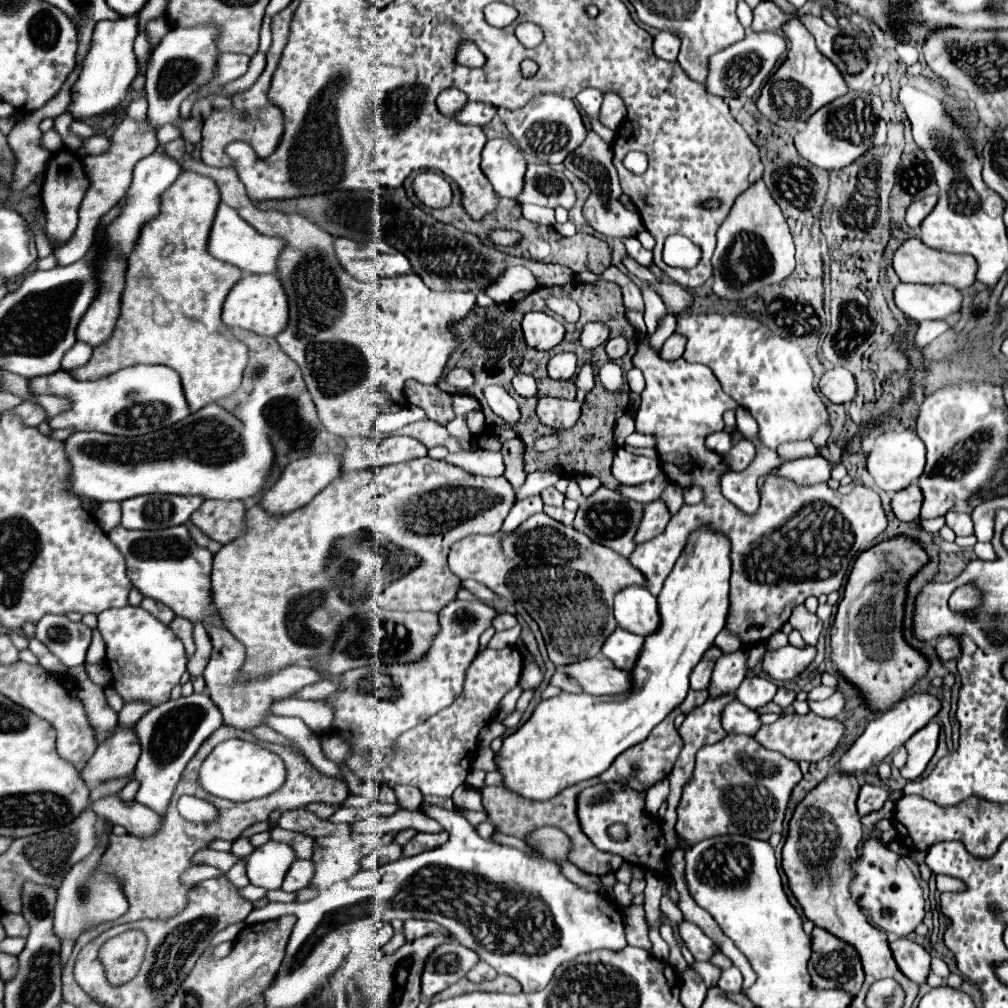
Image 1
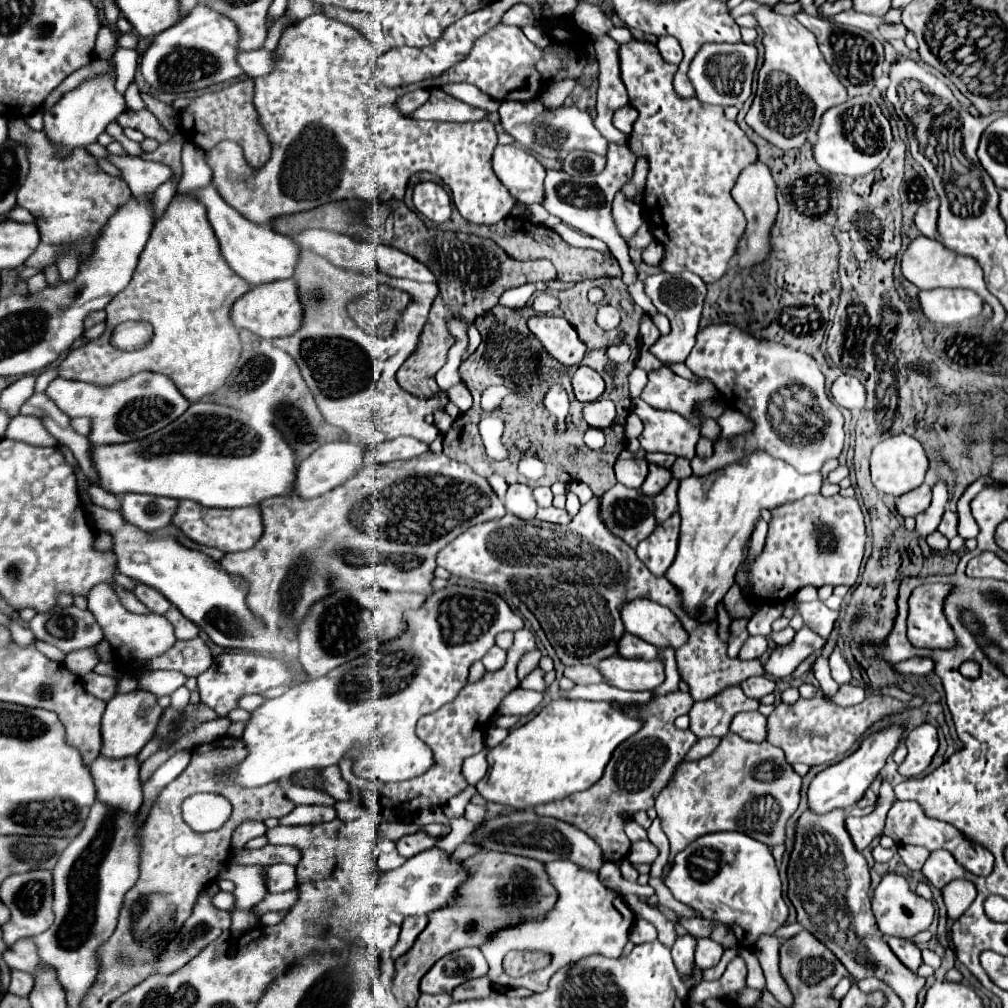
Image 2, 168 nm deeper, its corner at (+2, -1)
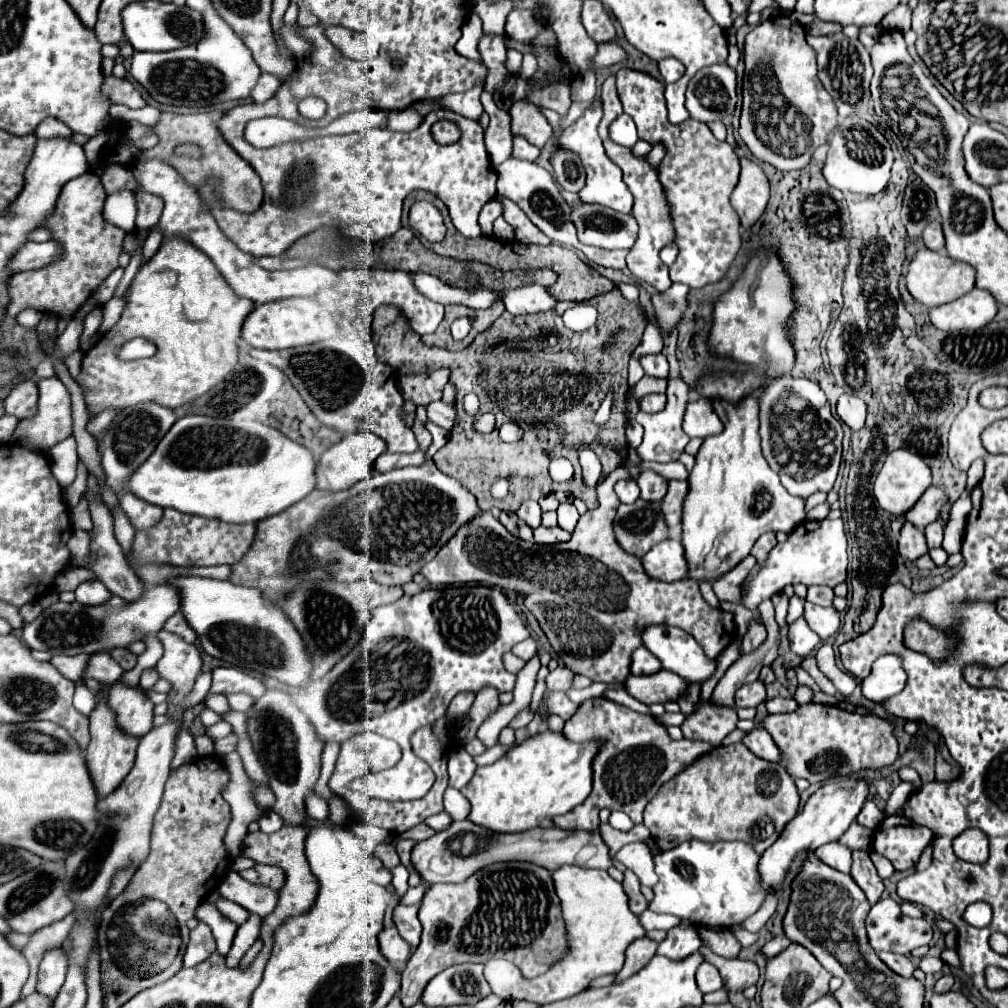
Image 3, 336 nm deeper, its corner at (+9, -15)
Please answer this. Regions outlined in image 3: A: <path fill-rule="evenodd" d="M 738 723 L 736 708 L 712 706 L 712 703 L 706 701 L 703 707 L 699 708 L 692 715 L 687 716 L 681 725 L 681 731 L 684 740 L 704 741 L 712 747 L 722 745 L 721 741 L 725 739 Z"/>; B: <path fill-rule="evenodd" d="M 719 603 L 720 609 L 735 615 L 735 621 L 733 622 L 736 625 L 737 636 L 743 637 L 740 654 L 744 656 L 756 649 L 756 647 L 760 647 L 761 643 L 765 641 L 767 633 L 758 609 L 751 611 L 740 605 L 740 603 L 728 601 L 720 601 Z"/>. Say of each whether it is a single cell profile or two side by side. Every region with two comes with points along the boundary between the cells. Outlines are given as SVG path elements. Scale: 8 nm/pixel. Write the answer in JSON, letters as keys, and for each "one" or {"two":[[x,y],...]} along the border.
{"A":"one","B":{"two":[[762,623],[759,620],[752,619],[748,623],[743,636]]}}

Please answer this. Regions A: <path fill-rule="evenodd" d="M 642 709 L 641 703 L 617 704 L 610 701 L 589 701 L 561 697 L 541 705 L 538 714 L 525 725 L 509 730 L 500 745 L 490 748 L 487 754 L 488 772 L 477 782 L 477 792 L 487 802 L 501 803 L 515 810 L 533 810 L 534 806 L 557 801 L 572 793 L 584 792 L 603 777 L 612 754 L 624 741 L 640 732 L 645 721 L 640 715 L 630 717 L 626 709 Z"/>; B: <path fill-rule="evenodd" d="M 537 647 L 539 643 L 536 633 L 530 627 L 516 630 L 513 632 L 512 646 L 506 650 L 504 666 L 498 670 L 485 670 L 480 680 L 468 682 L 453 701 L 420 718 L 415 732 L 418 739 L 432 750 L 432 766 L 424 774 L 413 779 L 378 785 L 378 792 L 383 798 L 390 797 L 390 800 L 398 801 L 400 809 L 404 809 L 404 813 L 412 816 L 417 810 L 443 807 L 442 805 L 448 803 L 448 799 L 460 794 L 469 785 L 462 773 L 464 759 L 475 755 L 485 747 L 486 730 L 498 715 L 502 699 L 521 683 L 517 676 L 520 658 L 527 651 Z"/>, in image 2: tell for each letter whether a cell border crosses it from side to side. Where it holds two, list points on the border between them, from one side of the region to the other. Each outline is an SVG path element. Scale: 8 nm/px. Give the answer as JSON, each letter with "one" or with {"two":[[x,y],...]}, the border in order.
{"A":"one","B":"one"}

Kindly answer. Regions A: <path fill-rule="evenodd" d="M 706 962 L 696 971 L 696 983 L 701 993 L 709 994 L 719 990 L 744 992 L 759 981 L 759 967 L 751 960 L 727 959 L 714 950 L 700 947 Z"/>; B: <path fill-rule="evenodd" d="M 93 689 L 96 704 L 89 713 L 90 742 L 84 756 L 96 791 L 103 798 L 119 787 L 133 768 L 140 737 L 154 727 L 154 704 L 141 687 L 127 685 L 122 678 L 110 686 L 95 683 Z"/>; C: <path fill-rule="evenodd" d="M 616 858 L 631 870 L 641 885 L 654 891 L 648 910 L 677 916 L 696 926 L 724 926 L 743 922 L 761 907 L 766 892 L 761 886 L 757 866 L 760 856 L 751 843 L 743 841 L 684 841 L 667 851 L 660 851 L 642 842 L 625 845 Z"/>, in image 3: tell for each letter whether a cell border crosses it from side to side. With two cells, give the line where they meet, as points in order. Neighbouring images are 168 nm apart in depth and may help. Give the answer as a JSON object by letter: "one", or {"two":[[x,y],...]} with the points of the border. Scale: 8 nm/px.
{"A":{"two":[[706,962],[709,961],[719,972],[723,980],[724,989]]},"B":{"two":[[109,686],[106,689],[107,701],[117,723],[129,734],[139,737]]},"C":{"two":[[654,851],[653,863],[657,882],[652,888]]}}

